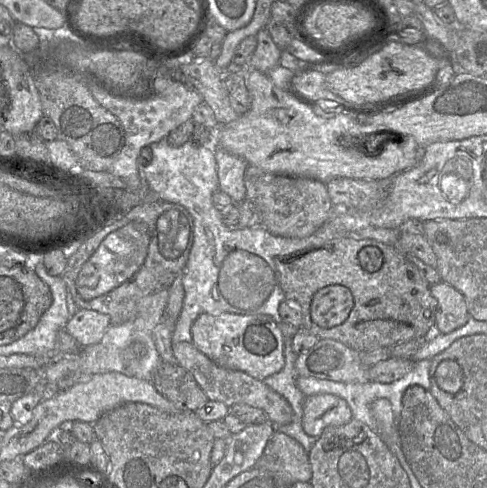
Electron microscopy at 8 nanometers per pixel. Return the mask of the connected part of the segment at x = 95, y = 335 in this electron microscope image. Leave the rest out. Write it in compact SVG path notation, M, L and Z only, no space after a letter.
M77 309L66 323L65 330L81 347L97 344L103 338L111 318L94 310Z

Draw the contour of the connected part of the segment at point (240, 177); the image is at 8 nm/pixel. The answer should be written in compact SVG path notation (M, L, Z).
M215 148L219 189L230 196L234 203L246 198L244 173L247 162L222 148Z

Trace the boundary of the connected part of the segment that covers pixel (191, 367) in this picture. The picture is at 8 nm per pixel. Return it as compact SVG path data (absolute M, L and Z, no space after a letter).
M173 342L172 350L176 362L193 376L209 400L222 402L228 407L234 404L247 404L260 408L266 413L268 421L276 426L276 430L280 426L291 422L293 411L288 401L263 381L257 380L242 371L217 365L200 352L192 342Z

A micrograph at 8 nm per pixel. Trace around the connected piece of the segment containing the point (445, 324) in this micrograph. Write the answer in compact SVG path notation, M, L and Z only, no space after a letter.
M441 281L431 285L431 294L437 301L435 333L448 334L469 321L465 297L457 289Z

